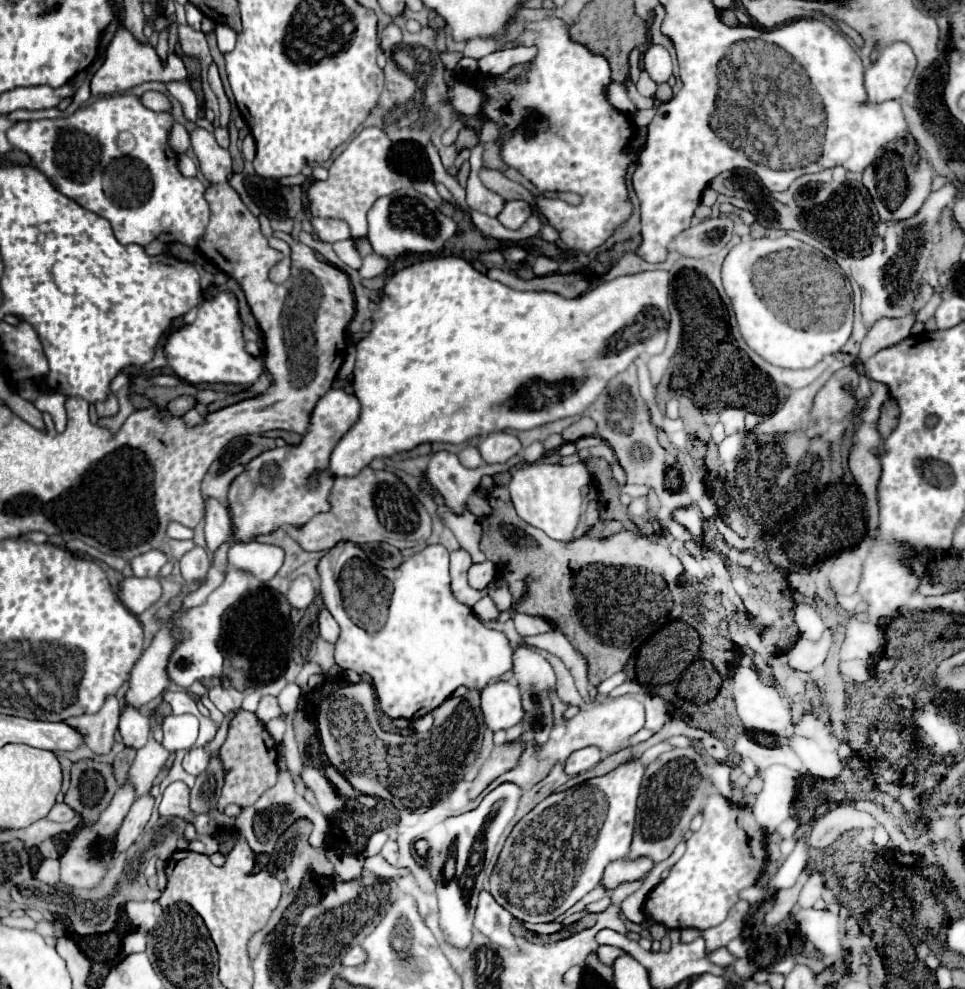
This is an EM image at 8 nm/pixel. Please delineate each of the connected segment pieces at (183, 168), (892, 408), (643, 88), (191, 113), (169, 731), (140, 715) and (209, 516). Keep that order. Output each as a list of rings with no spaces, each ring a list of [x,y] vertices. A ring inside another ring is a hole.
[[[180,155],[180,159],[178,159],[178,169],[180,169],[180,173],[184,175],[184,177],[194,177],[196,175],[196,163],[188,157],[188,155]]]
[[[888,399],[888,401],[886,401],[886,407],[884,407],[884,413],[880,413],[880,419],[878,419],[878,431],[880,431],[880,435],[882,435],[882,443],[884,443],[886,437],[894,431],[896,421],[898,421],[896,401]]]
[[[640,71],[640,79],[638,79],[636,87],[644,97],[654,97],[654,93],[656,93],[656,83],[648,77],[646,71]]]
[[[174,81],[174,83],[168,83],[168,91],[172,97],[176,97],[180,103],[182,103],[182,109],[184,109],[184,117],[192,123],[196,123],[198,119],[198,101],[196,101],[196,95],[192,91],[192,87],[188,85],[188,81]]]
[[[168,715],[162,721],[164,741],[162,745],[168,751],[178,749],[192,749],[194,741],[198,737],[198,719],[194,715]]]
[[[126,707],[120,715],[120,735],[126,747],[142,749],[150,737],[148,711]]]
[[[204,499],[204,535],[206,545],[214,551],[222,541],[228,541],[232,535],[232,523],[226,507],[216,499]]]

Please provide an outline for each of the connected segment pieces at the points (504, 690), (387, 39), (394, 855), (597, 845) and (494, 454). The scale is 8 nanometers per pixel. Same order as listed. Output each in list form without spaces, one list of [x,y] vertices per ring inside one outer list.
[[[496,681],[480,691],[480,709],[490,731],[508,729],[522,719],[520,689],[510,681]]]
[[[390,23],[390,25],[380,33],[380,49],[382,49],[384,53],[388,53],[394,45],[400,43],[400,39],[402,39],[400,29],[398,29],[394,23]]]
[[[388,841],[388,843],[382,847],[380,855],[382,855],[390,865],[396,865],[396,861],[398,861],[398,845],[396,845],[396,841]]]
[[[628,759],[602,777],[592,777],[578,787],[570,787],[562,793],[552,793],[544,801],[540,801],[528,815],[524,815],[516,823],[516,827],[508,835],[498,863],[490,875],[492,897],[520,921],[550,923],[566,913],[594,887],[598,887],[606,865],[630,851],[644,769],[646,767],[640,759]]]
[[[490,433],[486,435],[480,445],[478,445],[482,459],[486,463],[506,463],[508,459],[512,459],[520,449],[522,443],[516,435],[512,433]]]

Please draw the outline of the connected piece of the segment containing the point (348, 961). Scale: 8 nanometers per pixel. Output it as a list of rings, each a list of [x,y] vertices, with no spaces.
[[[352,947],[346,955],[344,955],[344,959],[342,959],[342,965],[344,967],[352,967],[352,965],[360,965],[362,961],[366,959],[366,953],[362,951],[362,947]]]

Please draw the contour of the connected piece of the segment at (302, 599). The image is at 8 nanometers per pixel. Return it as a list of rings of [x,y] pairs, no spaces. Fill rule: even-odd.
[[[300,575],[292,581],[286,597],[294,609],[306,609],[310,603],[314,603],[314,599],[318,597],[318,591],[316,591],[316,585],[310,581],[310,577]]]

